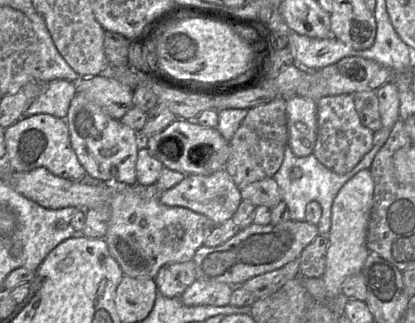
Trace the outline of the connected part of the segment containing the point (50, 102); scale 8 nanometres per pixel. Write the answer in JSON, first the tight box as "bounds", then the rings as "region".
{"bounds":[22,79,77,119],"region":[[[63,79],[50,81],[22,117],[29,117],[36,114],[50,114],[66,119],[71,100],[77,92],[76,82]]]}

